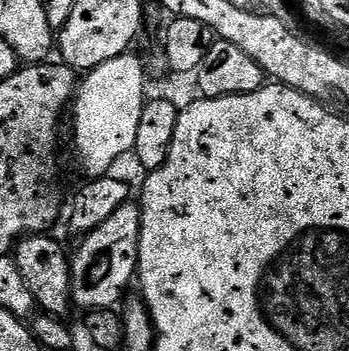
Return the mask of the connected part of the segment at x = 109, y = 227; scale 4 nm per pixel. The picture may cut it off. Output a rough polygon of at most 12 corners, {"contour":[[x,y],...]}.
{"contour":[[123,204],[70,257],[71,303],[111,310],[139,266],[141,208]]}

